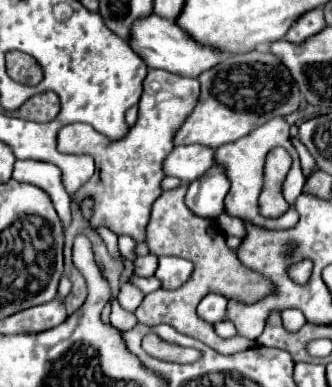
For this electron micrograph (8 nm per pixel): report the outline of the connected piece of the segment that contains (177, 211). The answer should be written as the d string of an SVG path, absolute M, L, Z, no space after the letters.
M180 184L174 190L162 192L162 196L154 202L152 218L146 228L146 246L148 246L150 254L154 254L154 256L178 256L178 258L190 260L194 264L194 272L176 290L156 290L152 294L146 294L134 314L140 324L146 324L146 326L170 324L178 332L190 334L190 336L198 338L200 342L208 344L218 354L236 354L236 352L242 352L246 348L255 346L256 342L239 335L228 338L228 340L220 338L212 328L212 324L204 322L196 314L198 302L208 292L218 292L218 294L224 294L226 298L236 298L236 300L244 300L244 302L256 302L272 290L272 284L264 276L260 276L256 272L248 272L240 264L240 260L236 258L236 252L226 246L224 234L218 230L214 220L196 216L184 204L186 190L188 190L188 184Z

